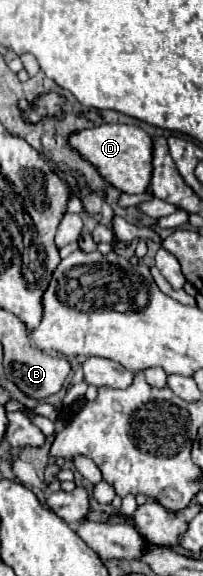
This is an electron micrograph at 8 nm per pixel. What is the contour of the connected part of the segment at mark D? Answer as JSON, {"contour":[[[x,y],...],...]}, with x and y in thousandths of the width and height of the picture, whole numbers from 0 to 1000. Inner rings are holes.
{"contour":[[[493,215],[463,222],[374,226],[335,236],[335,253],[424,274],[542,323],[611,337],[700,337],[739,319],[749,240],[680,219]]]}

